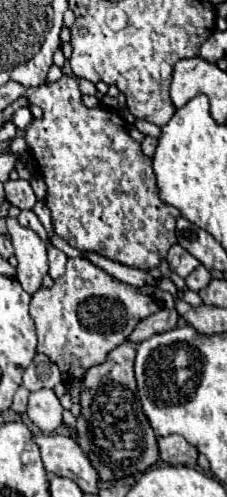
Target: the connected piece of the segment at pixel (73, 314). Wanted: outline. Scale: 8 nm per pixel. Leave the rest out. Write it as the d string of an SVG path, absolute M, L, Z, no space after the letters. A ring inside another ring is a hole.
M84 257L68 259L66 273L50 289L38 289L30 301L30 315L36 323L38 353L54 361L62 373L66 393L94 365L106 361L106 355L128 341L138 321L154 315L160 305L138 287L126 285Z

